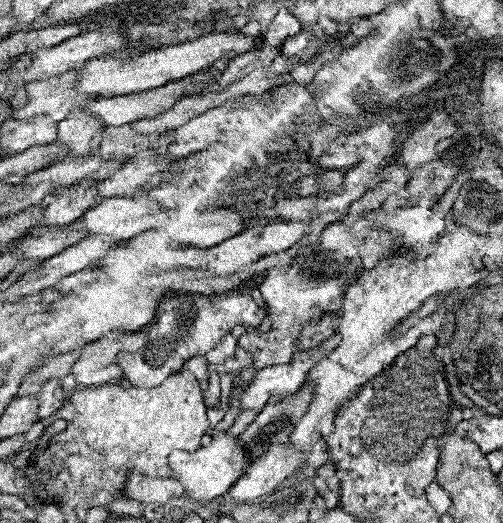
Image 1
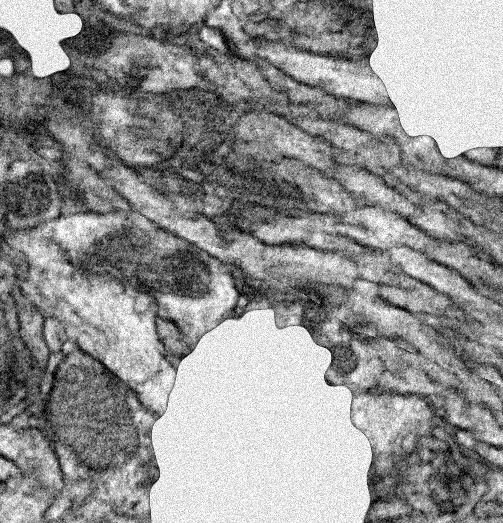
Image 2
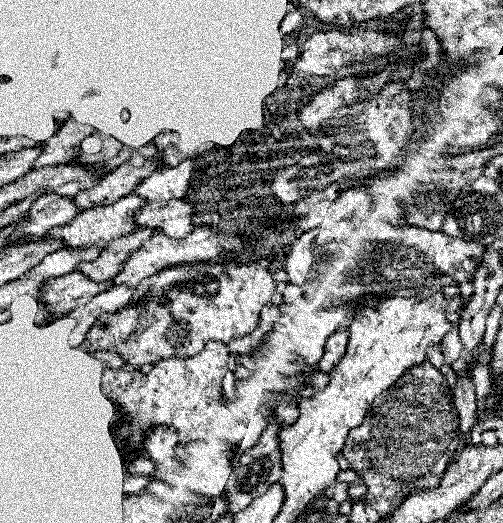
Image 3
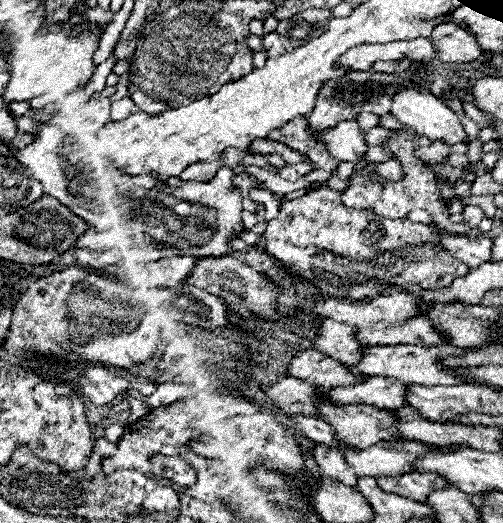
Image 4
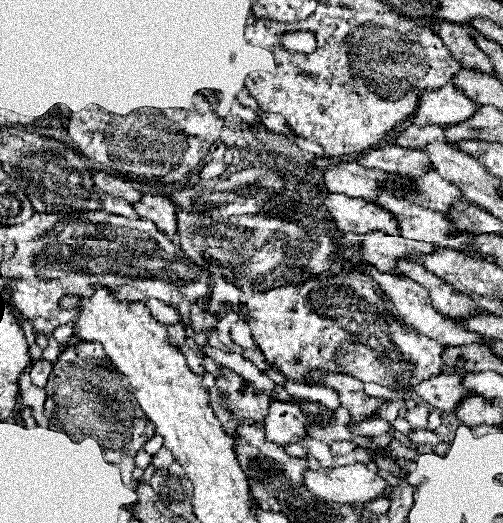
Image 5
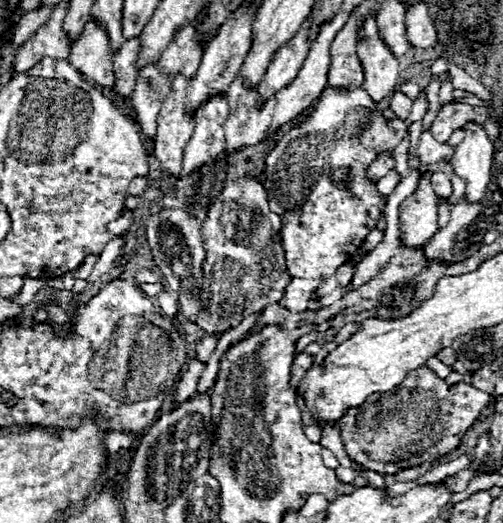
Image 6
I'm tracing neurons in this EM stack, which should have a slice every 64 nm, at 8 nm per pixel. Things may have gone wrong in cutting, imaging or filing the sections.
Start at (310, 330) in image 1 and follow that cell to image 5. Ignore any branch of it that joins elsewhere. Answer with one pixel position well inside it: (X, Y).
(165, 315)

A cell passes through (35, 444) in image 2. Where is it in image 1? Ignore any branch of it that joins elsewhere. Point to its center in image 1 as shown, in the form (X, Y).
(492, 433)

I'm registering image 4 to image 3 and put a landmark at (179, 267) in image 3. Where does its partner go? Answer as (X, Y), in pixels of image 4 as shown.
(338, 289)

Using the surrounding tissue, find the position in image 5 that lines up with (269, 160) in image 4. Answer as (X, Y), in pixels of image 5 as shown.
(218, 364)

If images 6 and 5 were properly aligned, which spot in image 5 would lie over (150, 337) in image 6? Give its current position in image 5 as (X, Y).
(169, 158)

